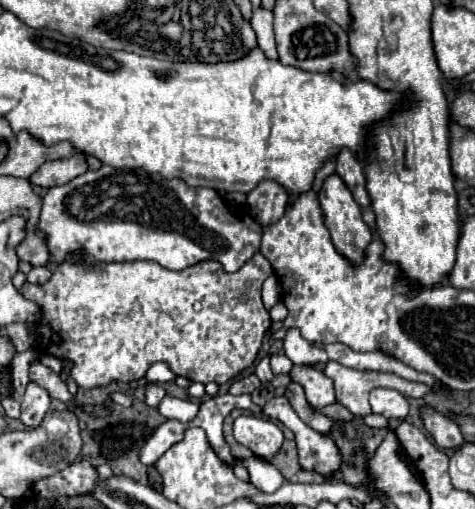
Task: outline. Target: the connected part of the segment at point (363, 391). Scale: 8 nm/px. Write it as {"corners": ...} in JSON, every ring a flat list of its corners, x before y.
{"corners":[[328,362,324,368,324,374,334,380,336,400,346,406,354,414,370,414,372,408,368,404,368,394,372,388,394,388,402,392,404,396,422,398,430,388,426,384,404,380,396,374,384,374,384,372,372,372,372,370,354,370,346,368,338,362]]}

